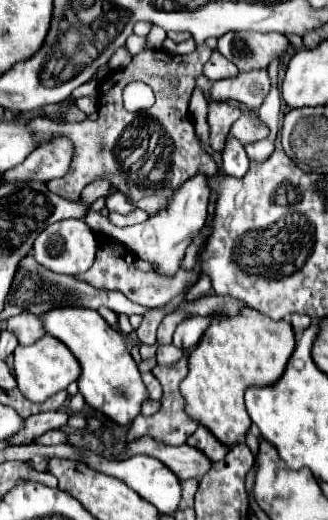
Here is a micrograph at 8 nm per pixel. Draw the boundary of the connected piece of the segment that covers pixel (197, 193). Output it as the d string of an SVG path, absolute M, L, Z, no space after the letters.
M197 173L189 181L181 185L181 189L173 195L169 205L161 209L157 215L149 217L147 221L133 225L129 229L121 229L111 225L107 219L103 219L101 229L105 235L111 235L119 239L131 253L135 253L139 259L151 261L157 265L157 273L161 275L175 275L179 271L179 263L185 255L185 249L193 241L193 237L203 229L207 219L207 203L209 203L209 177L205 173Z

